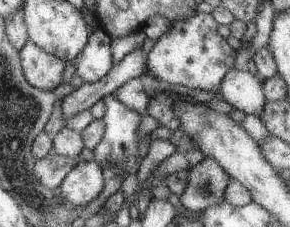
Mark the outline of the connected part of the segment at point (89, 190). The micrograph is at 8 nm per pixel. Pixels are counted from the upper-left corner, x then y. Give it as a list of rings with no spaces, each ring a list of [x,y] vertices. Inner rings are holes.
[[[96,160],[93,162],[82,161],[70,170],[59,185],[60,196],[71,208],[74,205],[86,207],[102,193],[104,180],[101,165]]]

